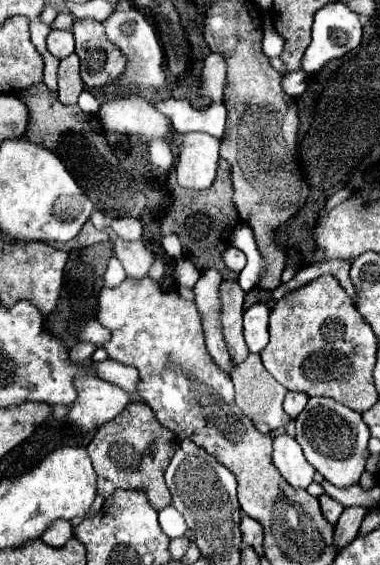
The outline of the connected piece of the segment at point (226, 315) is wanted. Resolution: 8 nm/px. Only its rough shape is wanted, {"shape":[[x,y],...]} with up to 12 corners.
{"shape":[[223,280],[221,330],[235,364],[247,358],[243,298],[237,280]]}

